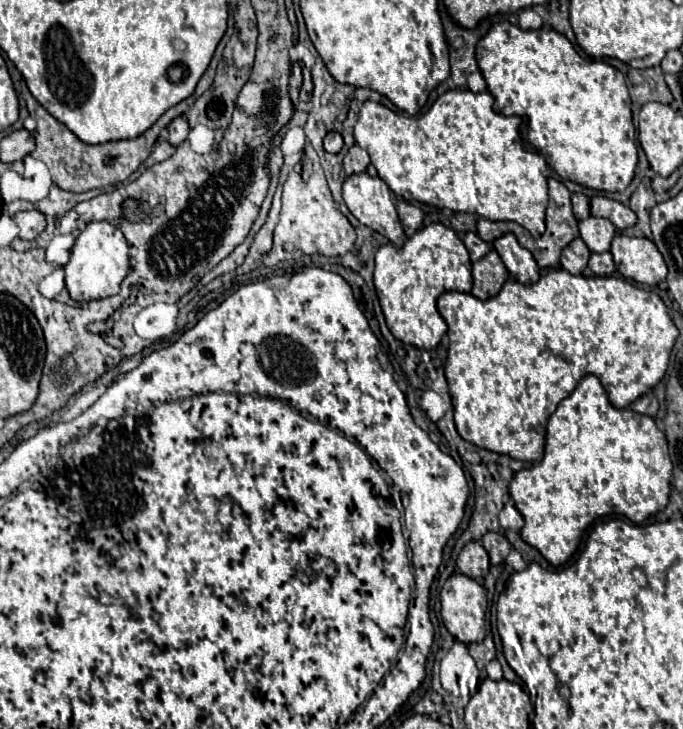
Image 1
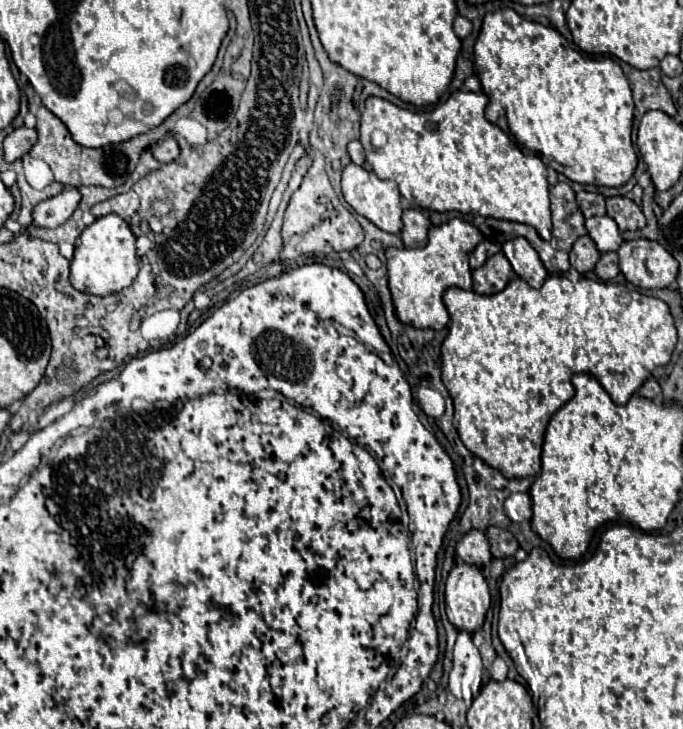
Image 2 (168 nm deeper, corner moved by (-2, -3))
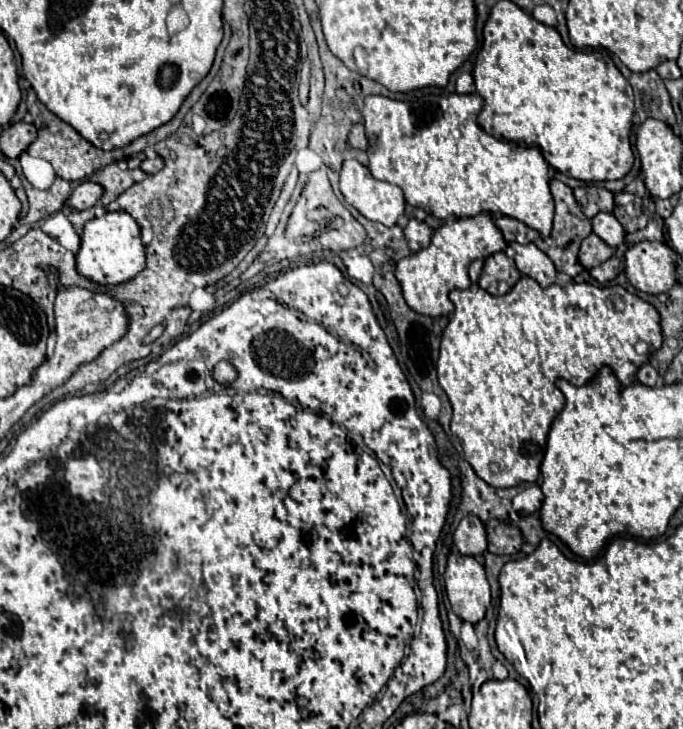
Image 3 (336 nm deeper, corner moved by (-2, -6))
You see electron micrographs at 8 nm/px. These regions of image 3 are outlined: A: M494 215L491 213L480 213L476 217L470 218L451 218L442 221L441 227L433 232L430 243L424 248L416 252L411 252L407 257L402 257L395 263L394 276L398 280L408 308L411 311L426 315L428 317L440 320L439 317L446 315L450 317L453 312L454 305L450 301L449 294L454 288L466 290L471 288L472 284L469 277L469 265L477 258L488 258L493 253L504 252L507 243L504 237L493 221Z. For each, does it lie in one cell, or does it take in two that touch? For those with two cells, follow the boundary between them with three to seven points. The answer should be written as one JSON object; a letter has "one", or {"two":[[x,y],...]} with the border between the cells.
{"A":"one"}

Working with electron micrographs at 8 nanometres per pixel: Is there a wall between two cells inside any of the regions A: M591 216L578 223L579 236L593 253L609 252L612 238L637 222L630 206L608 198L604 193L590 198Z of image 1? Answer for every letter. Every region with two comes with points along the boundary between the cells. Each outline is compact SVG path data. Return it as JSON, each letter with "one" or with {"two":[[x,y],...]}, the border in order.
{"A":{"two":[[591,216],[607,218],[618,231]]}}

